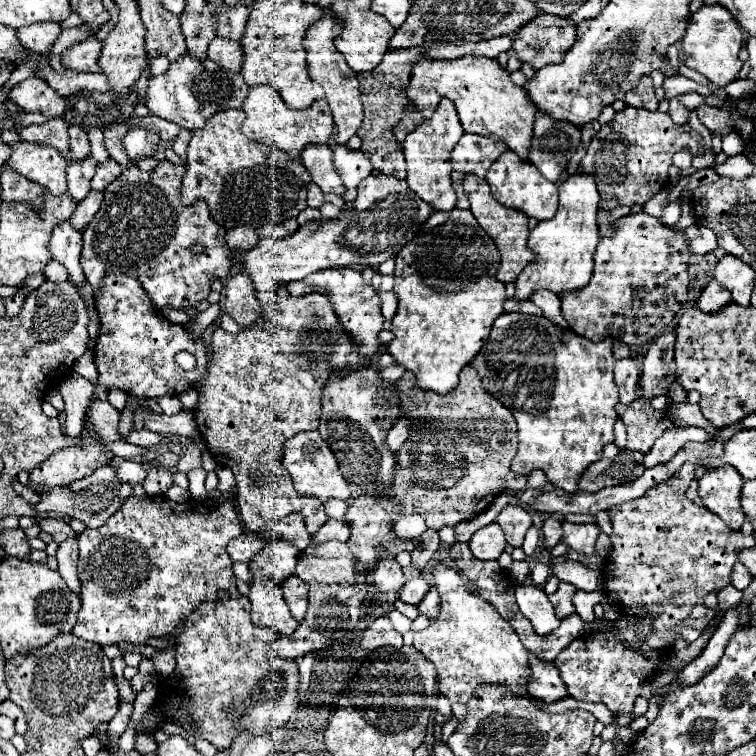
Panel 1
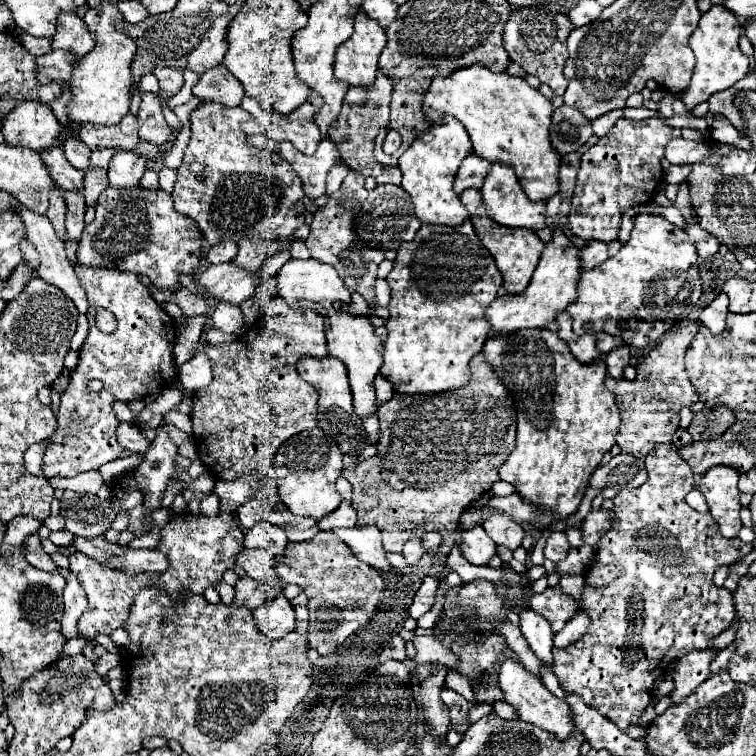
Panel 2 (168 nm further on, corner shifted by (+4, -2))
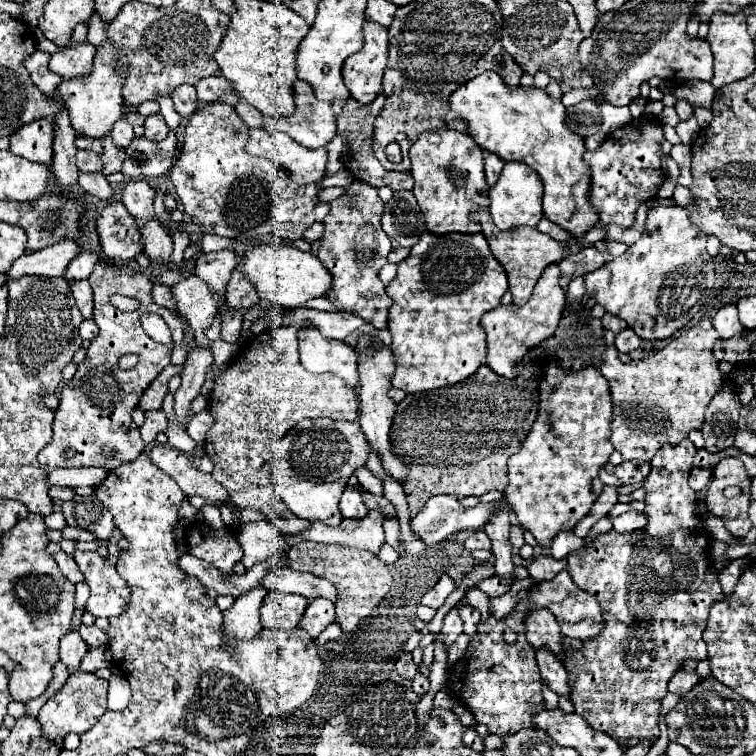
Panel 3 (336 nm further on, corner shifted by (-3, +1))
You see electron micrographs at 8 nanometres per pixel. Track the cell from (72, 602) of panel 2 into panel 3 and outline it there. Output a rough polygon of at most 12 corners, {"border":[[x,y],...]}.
{"border":[[77,631],[61,639],[59,661],[73,675],[81,669],[87,643]]}

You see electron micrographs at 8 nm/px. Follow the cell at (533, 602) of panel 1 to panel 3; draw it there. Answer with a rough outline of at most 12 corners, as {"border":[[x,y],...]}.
{"border":[[547,649],[537,651],[543,683],[563,697],[571,695],[567,669]]}

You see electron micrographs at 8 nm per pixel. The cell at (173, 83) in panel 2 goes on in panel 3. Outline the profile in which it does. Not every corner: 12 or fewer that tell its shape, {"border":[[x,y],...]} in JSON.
{"border":[[179,85],[171,95],[181,117],[191,117],[197,107],[193,85]]}

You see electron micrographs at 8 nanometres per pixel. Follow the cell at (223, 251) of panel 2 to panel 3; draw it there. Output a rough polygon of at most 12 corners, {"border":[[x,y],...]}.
{"border":[[233,251],[201,253],[195,275],[225,297]]}

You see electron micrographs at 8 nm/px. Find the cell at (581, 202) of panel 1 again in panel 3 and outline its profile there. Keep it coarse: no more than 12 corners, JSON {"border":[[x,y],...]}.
{"border":[[549,265],[523,307],[485,313],[487,361],[513,379],[515,365],[557,329],[565,305]]}

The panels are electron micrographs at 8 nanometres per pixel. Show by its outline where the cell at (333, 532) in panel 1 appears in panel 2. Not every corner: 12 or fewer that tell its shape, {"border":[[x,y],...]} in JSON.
{"border":[[342,502],[318,526],[324,532],[356,526],[356,510]]}

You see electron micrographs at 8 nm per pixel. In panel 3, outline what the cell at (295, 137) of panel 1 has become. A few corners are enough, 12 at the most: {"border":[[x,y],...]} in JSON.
{"border":[[295,83],[295,113],[265,117],[269,133],[283,131],[309,149],[337,133],[331,103]]}

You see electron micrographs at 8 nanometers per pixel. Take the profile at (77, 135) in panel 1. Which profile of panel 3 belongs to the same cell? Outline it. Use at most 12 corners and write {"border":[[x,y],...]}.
{"border":[[77,151],[81,173],[99,173],[103,163],[93,151]]}

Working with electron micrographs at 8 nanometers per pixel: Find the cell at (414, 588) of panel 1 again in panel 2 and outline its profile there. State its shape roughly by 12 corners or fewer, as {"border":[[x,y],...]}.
{"border":[[422,580],[408,614],[414,620],[432,608],[438,580]]}

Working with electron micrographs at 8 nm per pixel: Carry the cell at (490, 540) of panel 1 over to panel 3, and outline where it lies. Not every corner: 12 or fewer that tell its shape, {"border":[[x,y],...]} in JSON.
{"border":[[477,529],[465,541],[465,549],[491,549],[491,539]]}

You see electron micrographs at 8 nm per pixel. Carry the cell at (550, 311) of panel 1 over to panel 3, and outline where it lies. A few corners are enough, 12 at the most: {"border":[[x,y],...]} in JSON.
{"border":[[711,321],[647,359],[605,349],[625,461],[703,427],[725,387]]}

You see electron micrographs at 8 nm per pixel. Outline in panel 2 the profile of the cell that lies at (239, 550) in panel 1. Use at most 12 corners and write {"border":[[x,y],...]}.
{"border":[[242,548],[236,564],[258,582],[272,584],[276,570],[266,550]]}

